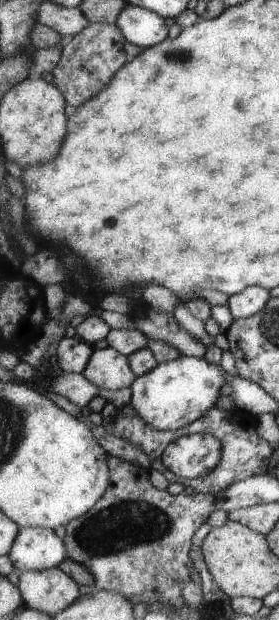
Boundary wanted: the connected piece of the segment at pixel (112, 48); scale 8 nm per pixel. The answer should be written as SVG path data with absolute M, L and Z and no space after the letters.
M95 22L63 47L60 64L53 75L57 87L65 94L69 111L77 111L81 105L98 96L131 60L125 53L125 41L126 37L117 24Z

